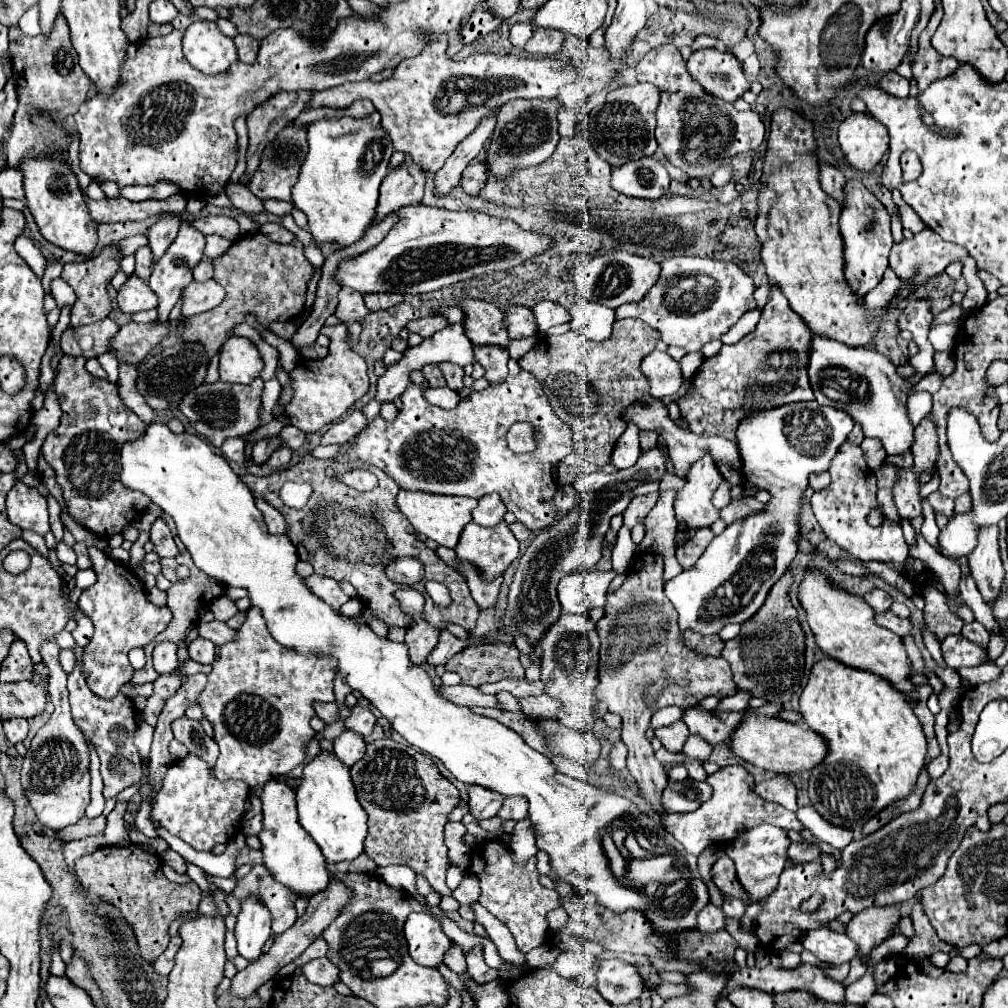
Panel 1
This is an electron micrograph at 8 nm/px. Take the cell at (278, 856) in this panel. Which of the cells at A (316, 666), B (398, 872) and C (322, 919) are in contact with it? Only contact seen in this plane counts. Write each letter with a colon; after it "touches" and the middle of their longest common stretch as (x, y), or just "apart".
A: touches (269, 780)
B: apart
C: touches (324, 888)

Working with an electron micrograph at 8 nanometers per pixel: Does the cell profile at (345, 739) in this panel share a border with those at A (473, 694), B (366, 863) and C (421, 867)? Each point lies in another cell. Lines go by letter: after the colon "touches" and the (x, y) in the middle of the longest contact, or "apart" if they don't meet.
A: apart
B: apart
C: touches (360, 758)

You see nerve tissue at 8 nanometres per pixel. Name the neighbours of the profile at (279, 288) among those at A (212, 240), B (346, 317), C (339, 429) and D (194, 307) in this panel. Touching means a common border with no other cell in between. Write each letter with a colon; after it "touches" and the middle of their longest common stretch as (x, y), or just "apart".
A: touches (224, 252)
B: apart
C: apart
D: touches (217, 305)

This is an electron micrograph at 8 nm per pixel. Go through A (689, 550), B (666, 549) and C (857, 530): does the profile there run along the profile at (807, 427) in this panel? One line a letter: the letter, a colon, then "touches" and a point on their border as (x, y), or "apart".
A: touches (700, 556)
B: touches (673, 577)
C: touches (835, 455)

